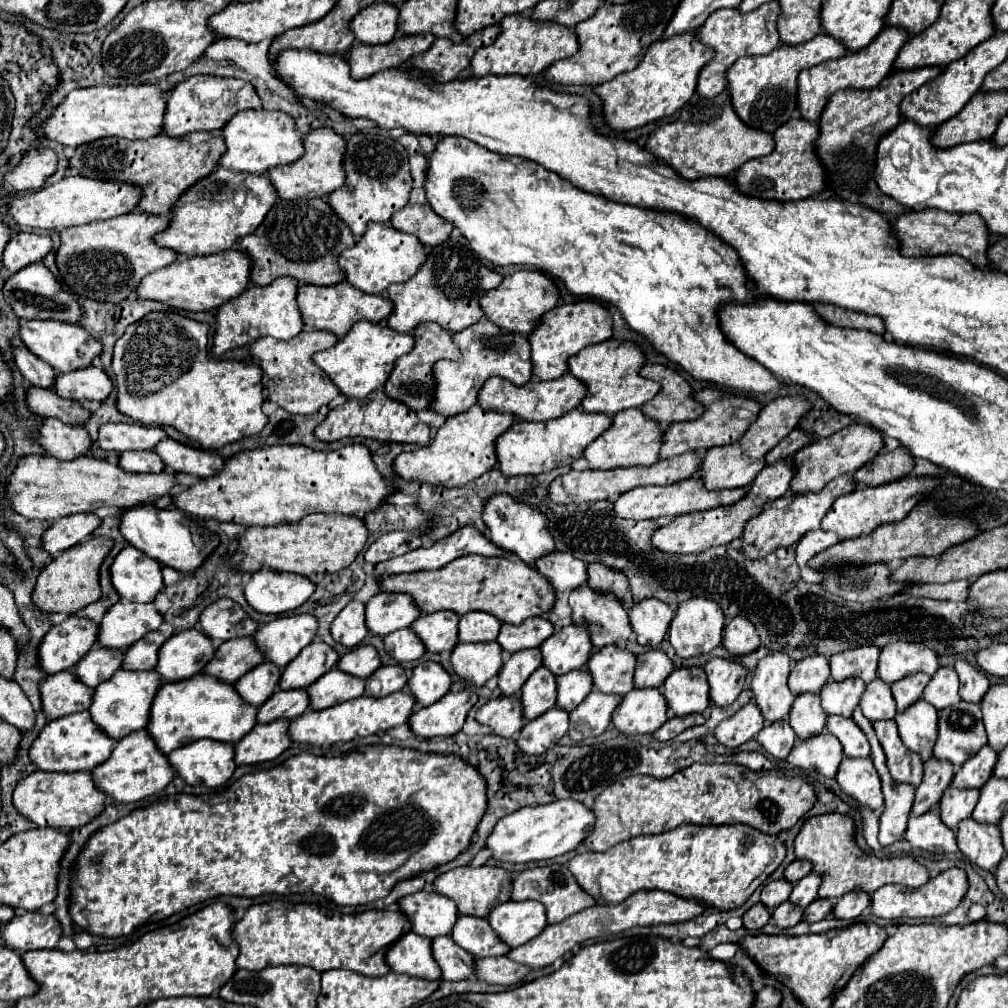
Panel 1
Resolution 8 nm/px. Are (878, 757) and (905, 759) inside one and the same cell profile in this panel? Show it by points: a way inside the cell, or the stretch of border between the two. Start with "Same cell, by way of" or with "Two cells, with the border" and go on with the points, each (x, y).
Two cells, with the border (873, 724), (874, 731), (886, 754), (886, 763), (890, 775), (894, 778), (894, 781), (914, 785), (915, 788)

